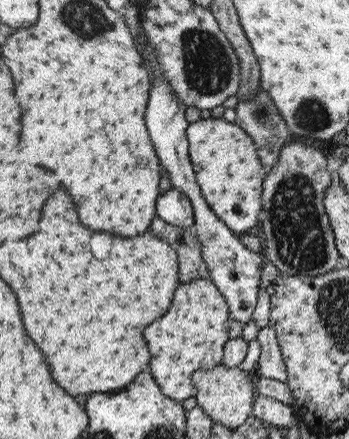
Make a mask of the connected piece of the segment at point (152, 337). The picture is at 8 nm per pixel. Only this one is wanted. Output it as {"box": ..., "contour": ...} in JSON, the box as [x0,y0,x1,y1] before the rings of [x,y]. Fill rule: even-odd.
{"box":[142,278,231,402],"contour":[[[208,278],[178,284],[173,296],[166,314],[148,324],[142,330],[142,338],[150,354],[146,369],[152,374],[156,386],[166,398],[181,402],[195,395],[191,374],[221,362],[231,319],[222,294]]]}

